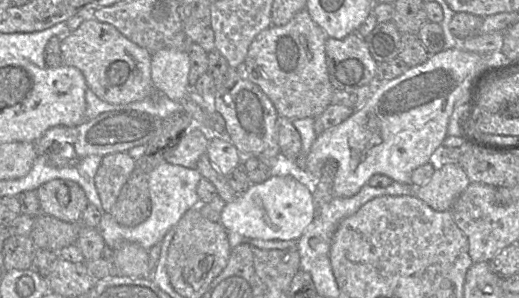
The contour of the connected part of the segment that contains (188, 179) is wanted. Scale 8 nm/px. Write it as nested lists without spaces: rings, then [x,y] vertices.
[[[163,161],[149,176],[149,191],[151,197],[151,212],[149,217],[140,225],[128,228],[121,226],[109,214],[103,213],[97,227],[107,246],[115,249],[123,241],[135,242],[146,250],[159,244],[165,234],[176,226],[181,217],[191,208],[198,207],[200,199],[197,195],[197,185],[202,175],[194,168],[186,168]]]

